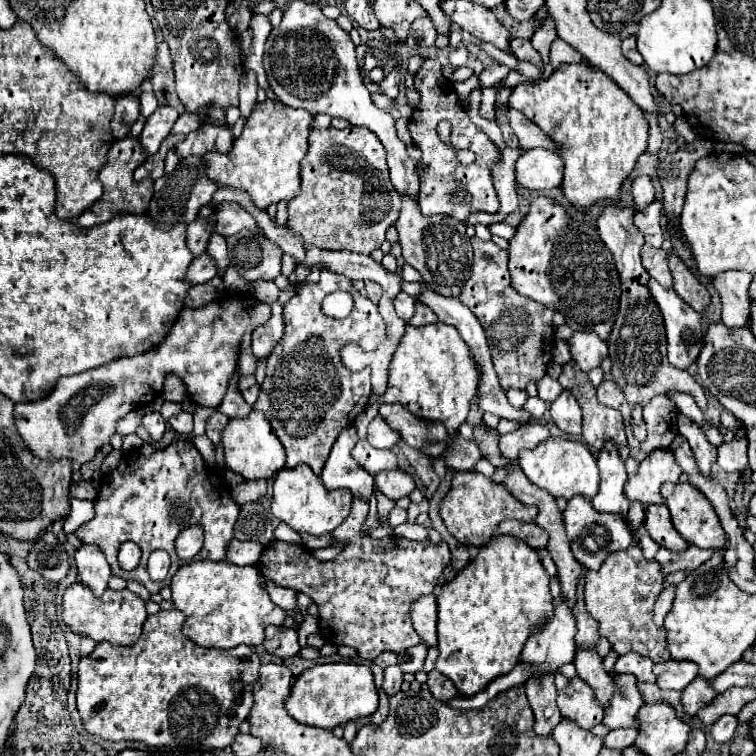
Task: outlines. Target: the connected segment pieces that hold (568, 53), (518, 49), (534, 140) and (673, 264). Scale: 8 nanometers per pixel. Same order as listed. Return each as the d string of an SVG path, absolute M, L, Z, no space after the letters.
M557 37L551 46L549 59L554 69L564 63L589 62L586 58L583 58L577 50L569 46L569 44L559 37Z
M513 38L513 40L511 40L511 52L513 52L519 60L527 60L527 62L533 62L533 64L541 66L541 58L539 58L537 50L531 46L529 40Z
M509 108L507 118L509 118L509 124L523 150L531 150L531 148L539 148L539 146L547 148L547 150L555 150L555 142L551 142L551 138L547 138L547 134L543 134L543 130L539 130L539 126L535 126L531 120L523 118L523 114Z
M669 250L671 258L669 258L669 268L673 274L673 290L685 300L689 302L697 312L707 310L707 306L711 304L711 296L707 292L705 286L701 286L697 282L697 278L691 274L691 270L677 258L677 254L673 250Z

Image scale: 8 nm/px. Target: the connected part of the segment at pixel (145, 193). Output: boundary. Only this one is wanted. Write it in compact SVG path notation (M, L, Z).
M121 138L115 140L111 150L109 150L109 162L107 166L103 166L103 170L99 172L99 180L103 184L103 196L99 202L95 202L95 206L87 208L79 218L77 224L83 228L91 228L97 224L103 224L107 220L111 220L117 212L129 212L129 214L143 214L147 212L147 206L151 202L153 196L153 180L145 180L145 182L135 182L133 180L133 172L137 166L141 166L147 160L147 154L139 142L139 138Z

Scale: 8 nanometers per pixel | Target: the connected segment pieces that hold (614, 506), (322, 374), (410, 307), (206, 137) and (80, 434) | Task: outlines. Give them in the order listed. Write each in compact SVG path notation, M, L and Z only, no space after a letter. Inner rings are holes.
M605 442L603 450L597 452L597 466L601 472L601 484L597 496L591 500L593 508L597 512L619 512L629 520L631 528L641 526L645 506L641 502L631 502L625 496L623 486L627 482L627 470L613 442Z
M321 270L321 280L317 284L297 284L297 296L285 302L283 314L285 336L267 358L267 376L253 408L265 412L269 418L285 448L287 468L303 462L309 464L315 474L321 474L335 438L367 408L371 394L369 368L357 374L347 370L339 360L339 348L347 342L355 342L365 352L375 350L387 336L385 322L377 306L355 292L351 278L331 274L331 270ZM333 290L345 290L355 300L353 312L343 320L327 318L321 312L321 300Z
M405 292L397 294L397 296L395 296L395 300L393 300L393 304L395 304L397 316L399 316L399 318L403 318L405 322L409 322L409 320L411 320L411 316L415 314L415 298L411 298L411 296L409 296L409 294L405 294Z
M231 124L223 126L203 126L203 130L191 132L177 148L181 156L191 156L191 154L207 154L209 150L219 150L219 152L229 152L233 144L233 134L231 134Z
M225 294L201 308L183 308L177 322L165 336L165 342L155 346L153 350L145 354L135 354L127 358L119 358L115 362L109 362L107 366L99 366L95 370L87 370L83 374L73 374L67 378L59 378L55 390L47 396L41 398L39 402L23 402L15 404L13 416L15 416L15 426L29 446L29 450L45 460L59 460L59 458L69 458L79 464L89 462L97 450L109 442L109 438L117 430L117 422L127 416L131 410L141 408L141 404L147 404L155 398L155 394L161 394L163 382L167 372L179 376L189 392L189 398L199 404L199 406L213 406L217 408L221 400L225 398L229 390L229 380L233 378L239 362L239 346L241 338L245 332L257 330L261 324L265 324L271 318L271 306L265 302L255 302L253 306L247 302L247 298L235 294Z

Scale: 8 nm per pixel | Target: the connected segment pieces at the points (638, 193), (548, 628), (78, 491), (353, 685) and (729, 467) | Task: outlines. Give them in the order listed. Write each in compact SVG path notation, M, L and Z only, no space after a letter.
M639 176L635 178L633 182L633 188L631 188L631 196L633 196L633 202L635 202L635 210L643 210L649 202L655 200L655 192L653 192L653 182L649 176Z
M561 598L555 604L551 620L539 632L533 632L527 640L521 660L537 664L533 674L557 672L561 664L573 662L575 658L575 632L575 614L567 606L567 600Z
M81 480L81 482L77 482L77 486L75 484L69 486L69 496L79 498L79 500L95 500L97 498L97 488L89 480Z
M331 662L331 664L317 664L305 670L293 684L291 696L287 698L285 706L287 712L301 724L317 726L317 728L335 728L345 726L349 720L369 716L377 710L377 688L373 682L371 668L367 664L345 664L345 662Z
M746 439L724 442L717 448L717 463L725 472L741 472L748 467L747 450Z

